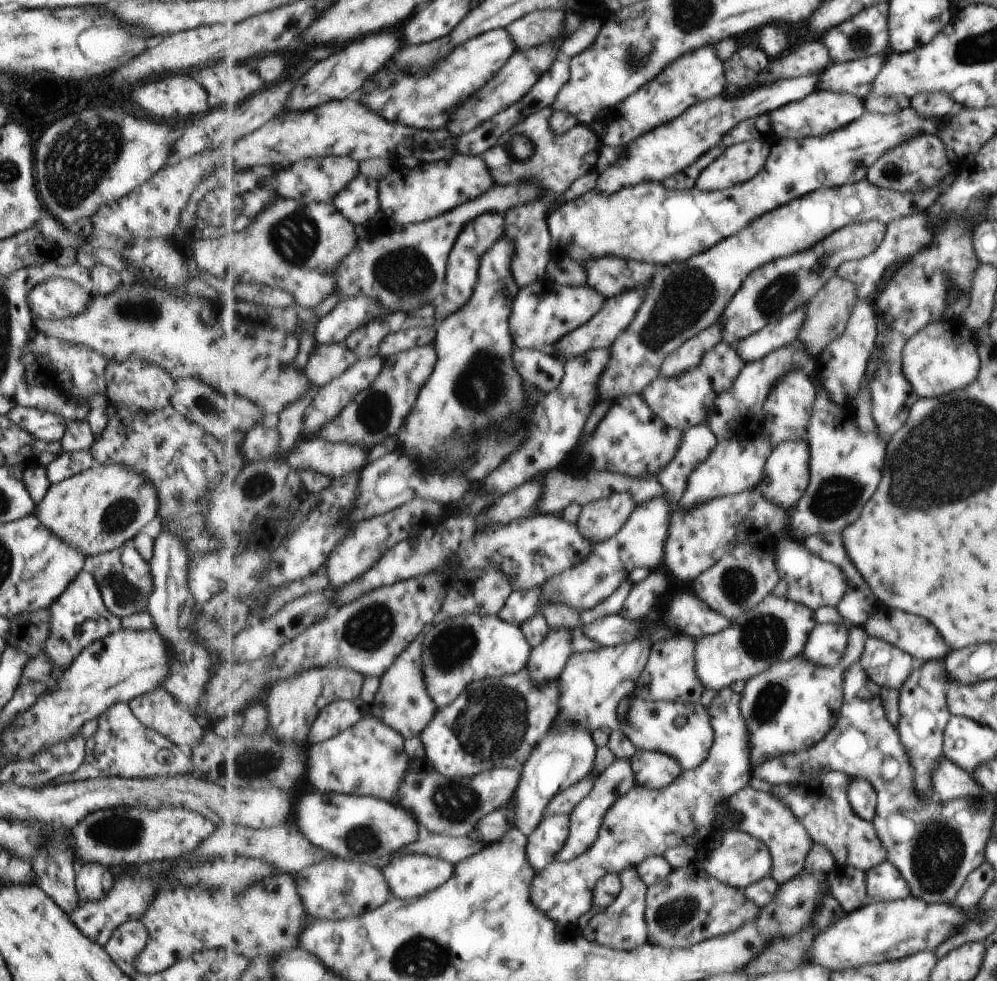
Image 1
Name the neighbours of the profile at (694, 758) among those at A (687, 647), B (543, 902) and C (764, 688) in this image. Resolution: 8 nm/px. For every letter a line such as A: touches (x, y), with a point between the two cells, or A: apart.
A: touches (664, 700)
B: touches (712, 743)
C: apart

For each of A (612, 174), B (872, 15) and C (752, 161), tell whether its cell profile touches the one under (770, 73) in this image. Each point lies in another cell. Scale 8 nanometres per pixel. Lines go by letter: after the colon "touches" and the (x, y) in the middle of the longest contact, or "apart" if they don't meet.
A: touches (797, 76)
B: touches (827, 46)
C: apart

